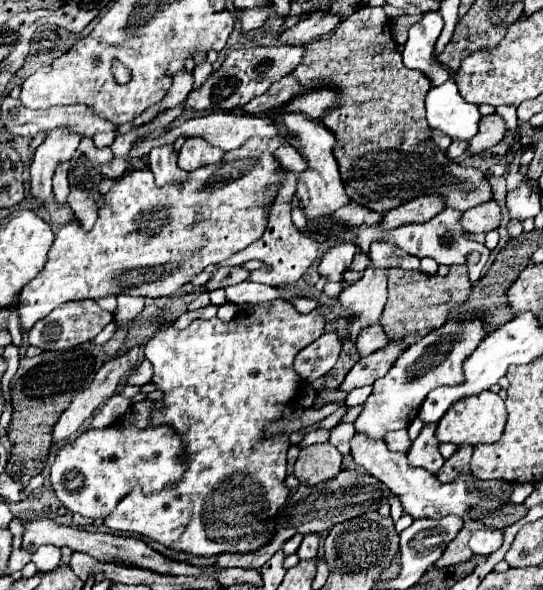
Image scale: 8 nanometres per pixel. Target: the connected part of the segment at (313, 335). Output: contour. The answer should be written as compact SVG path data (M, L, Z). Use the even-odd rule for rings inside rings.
M278 299L278 301L270 301L270 303L258 303L258 305L248 305L244 307L232 321L222 323L218 317L214 319L196 319L192 321L186 329L178 331L174 327L166 327L164 331L158 331L146 345L144 345L144 357L152 363L154 367L154 375L152 381L162 393L162 405L156 405L152 411L152 419L148 423L148 427L158 427L158 425L170 425L174 431L180 431L178 435L182 437L184 443L184 457L186 457L186 471L184 475L170 483L166 489L162 489L160 493L154 495L142 495L142 487L134 487L130 491L130 495L126 495L126 499L122 499L122 503L118 503L118 507L104 519L104 525L112 531L126 531L126 533L138 533L144 537L150 537L156 543L162 543L164 547L176 549L176 551L184 551L190 553L194 557L214 557L214 555L222 555L222 553L246 553L246 551L258 551L258 547L264 547L266 543L270 543L270 539L274 537L274 519L278 517L278 511L282 509L282 505L286 503L290 489L286 487L286 453L290 447L288 441L288 433L276 433L276 435L266 435L264 431L268 429L268 425L272 421L280 421L284 415L284 407L294 403L296 397L300 395L300 389L304 387L302 379L298 377L298 373L294 371L294 359L296 355L314 339L318 339L324 333L326 327L326 317L322 313L308 313L302 315L294 309L294 305Z

